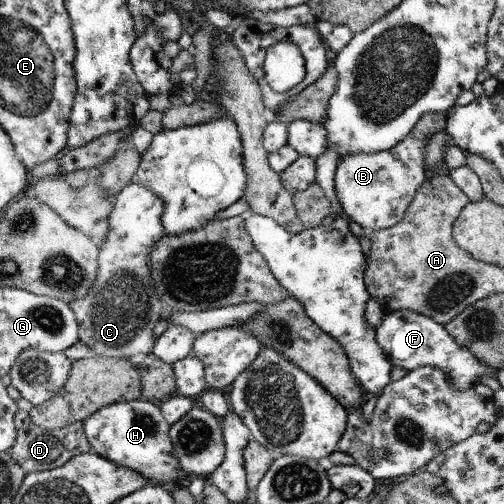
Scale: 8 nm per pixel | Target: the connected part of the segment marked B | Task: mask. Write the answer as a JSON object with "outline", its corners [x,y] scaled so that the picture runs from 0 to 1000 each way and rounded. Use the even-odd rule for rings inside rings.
{"outline":[[[810,270],[770,300],[732,306],[698,304],[673,313],[665,353],[665,379],[671,399],[690,431],[710,442],[728,462],[782,450],[806,429],[810,413],[823,397],[829,375],[849,357],[843,349],[847,337],[847,282],[845,276],[837,280],[825,278],[819,270]]]}

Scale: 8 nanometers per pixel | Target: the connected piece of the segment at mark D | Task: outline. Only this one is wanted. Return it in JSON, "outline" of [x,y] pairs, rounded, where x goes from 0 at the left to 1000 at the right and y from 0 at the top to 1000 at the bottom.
{"outline":[[[42,815],[30,827],[30,845],[36,853],[36,871],[18,893],[22,909],[48,933],[48,938],[75,938],[123,927],[157,903],[175,899],[181,891],[173,873],[171,853],[163,837],[141,839],[133,847],[95,853],[71,843],[62,833],[62,821]]]}

